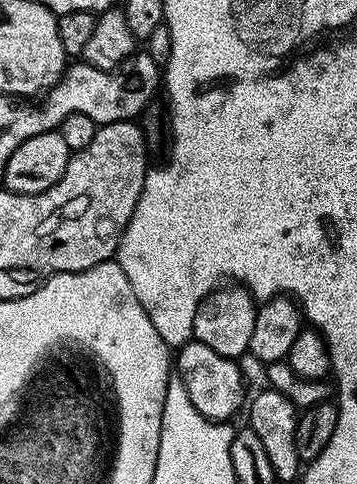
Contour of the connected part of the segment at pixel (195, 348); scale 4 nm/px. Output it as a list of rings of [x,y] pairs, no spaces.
[[[188,341],[186,345],[180,346],[175,353],[175,373],[181,376],[181,385],[185,388],[185,397],[188,408],[199,411],[199,415],[203,415],[209,421],[220,421],[222,423],[232,422],[233,416],[237,412],[242,412],[243,406],[247,401],[247,393],[245,397],[245,377],[241,374],[241,369],[236,360],[232,357],[224,357],[218,355],[216,351],[211,351],[211,347],[207,347],[207,343],[199,343],[198,341]]]

